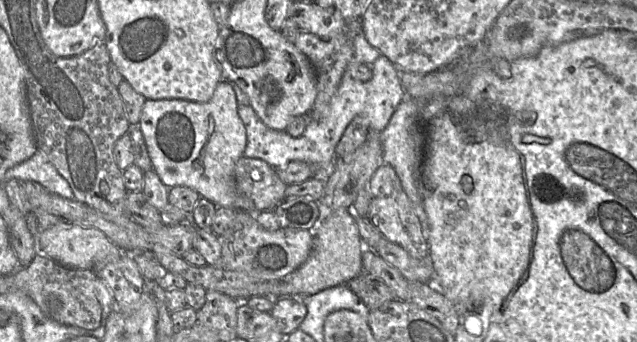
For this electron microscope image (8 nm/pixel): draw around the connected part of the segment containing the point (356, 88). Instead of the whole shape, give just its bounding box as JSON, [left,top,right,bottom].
[238,33,407,176]

